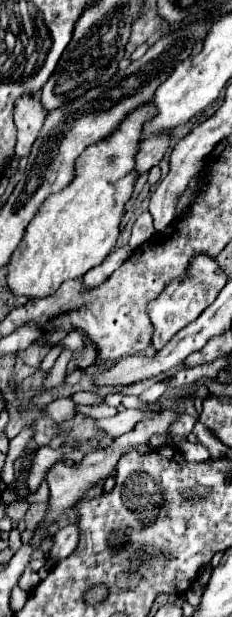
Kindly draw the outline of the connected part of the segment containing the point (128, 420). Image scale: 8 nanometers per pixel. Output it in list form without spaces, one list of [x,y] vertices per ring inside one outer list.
[[[126,409],[122,413],[116,413],[114,417],[96,419],[96,427],[114,439],[114,437],[130,431],[140,419],[142,419],[142,413],[138,409]]]

